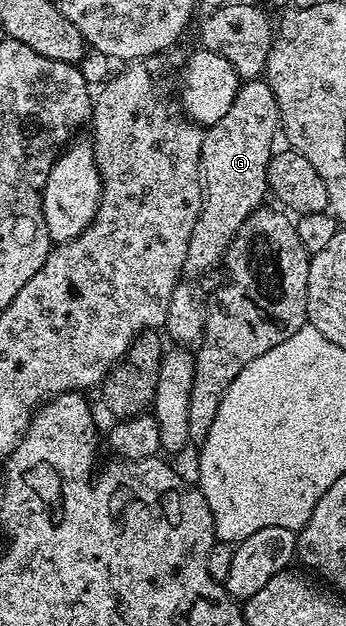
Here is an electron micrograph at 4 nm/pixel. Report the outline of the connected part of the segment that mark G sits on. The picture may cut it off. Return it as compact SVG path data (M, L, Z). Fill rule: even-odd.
M247 80L240 85L237 96L233 96L233 104L229 112L217 120L217 124L206 127L201 156L199 157L199 176L203 179L203 207L197 216L197 224L193 224L193 236L189 236L189 248L183 261L182 277L199 278L206 270L218 267L222 263L233 236L237 236L237 228L245 224L245 220L264 205L263 197L268 197L267 169L271 163L271 155L275 142L275 134L280 133L281 123L277 100L266 80Z

